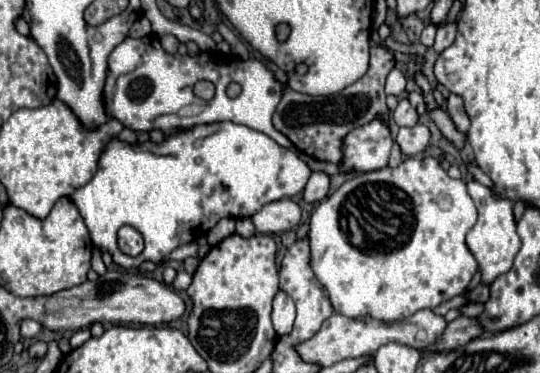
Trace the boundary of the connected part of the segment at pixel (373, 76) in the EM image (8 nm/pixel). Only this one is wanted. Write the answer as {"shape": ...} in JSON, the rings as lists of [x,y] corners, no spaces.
{"shape":[[[372,46],[370,66],[364,78],[356,80],[352,86],[344,88],[338,94],[308,96],[308,94],[300,94],[300,92],[286,88],[282,102],[278,104],[276,114],[274,114],[274,128],[282,132],[284,136],[288,136],[300,152],[316,160],[338,164],[342,160],[342,140],[348,132],[352,132],[358,126],[368,124],[376,116],[382,116],[384,120],[388,120],[384,80],[392,68],[394,68],[394,56],[386,48]]]}

